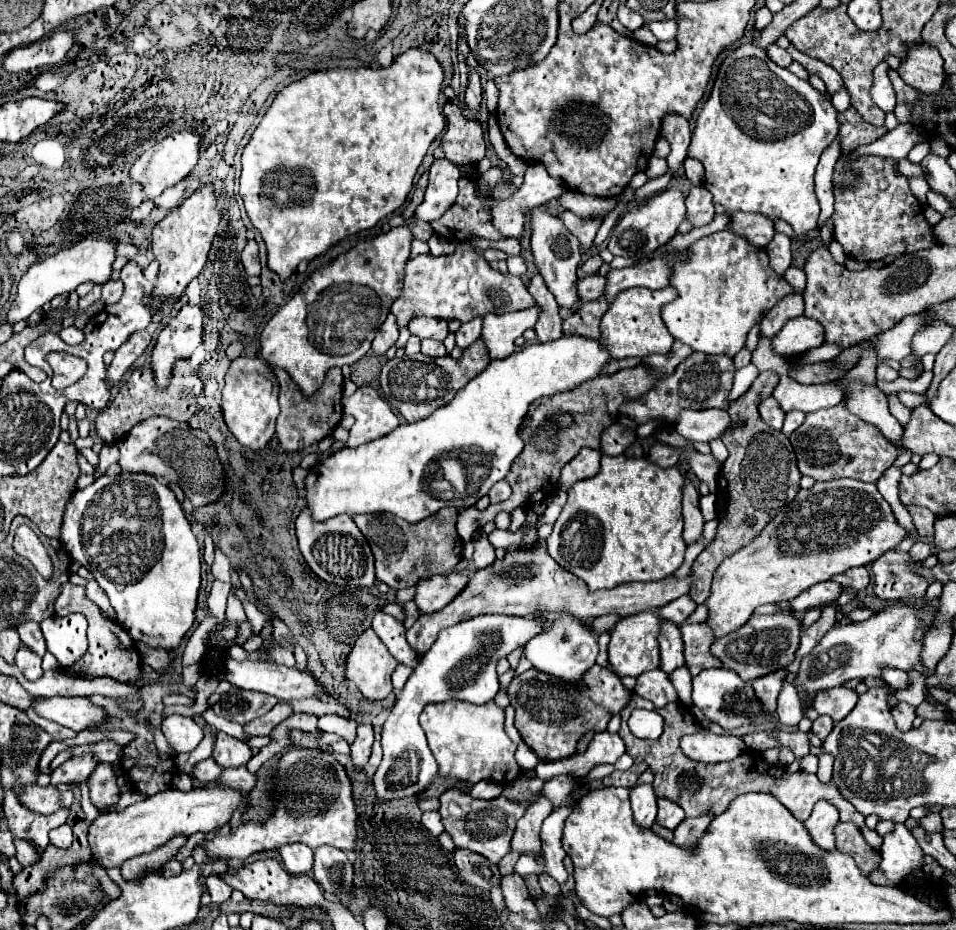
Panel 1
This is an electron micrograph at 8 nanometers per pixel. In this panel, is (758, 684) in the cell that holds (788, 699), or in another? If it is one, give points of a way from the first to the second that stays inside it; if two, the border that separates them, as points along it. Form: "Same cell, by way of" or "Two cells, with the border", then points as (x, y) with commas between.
Two cells, with the border (774, 716), (777, 708), (778, 696), (781, 692), (784, 678), (786, 678)

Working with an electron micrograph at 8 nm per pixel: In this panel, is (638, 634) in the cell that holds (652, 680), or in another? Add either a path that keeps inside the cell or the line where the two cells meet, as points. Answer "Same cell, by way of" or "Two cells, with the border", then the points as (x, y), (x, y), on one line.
Two cells, with the border (637, 678), (639, 675), (642, 675), (647, 671), (652, 671), (660, 668)

